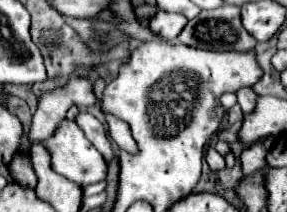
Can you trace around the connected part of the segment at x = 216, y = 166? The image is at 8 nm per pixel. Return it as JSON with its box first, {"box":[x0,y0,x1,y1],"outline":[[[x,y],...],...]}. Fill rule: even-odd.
{"box":[205,147,225,171],"outline":[[[209,147],[205,161],[209,163],[209,167],[211,167],[213,171],[221,171],[221,169],[225,169],[225,159],[223,159],[221,153],[217,153],[215,147]]]}

